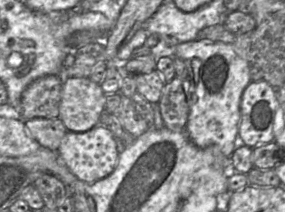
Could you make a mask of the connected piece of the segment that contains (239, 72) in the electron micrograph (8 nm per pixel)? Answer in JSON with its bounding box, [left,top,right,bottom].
[151,41,251,158]

